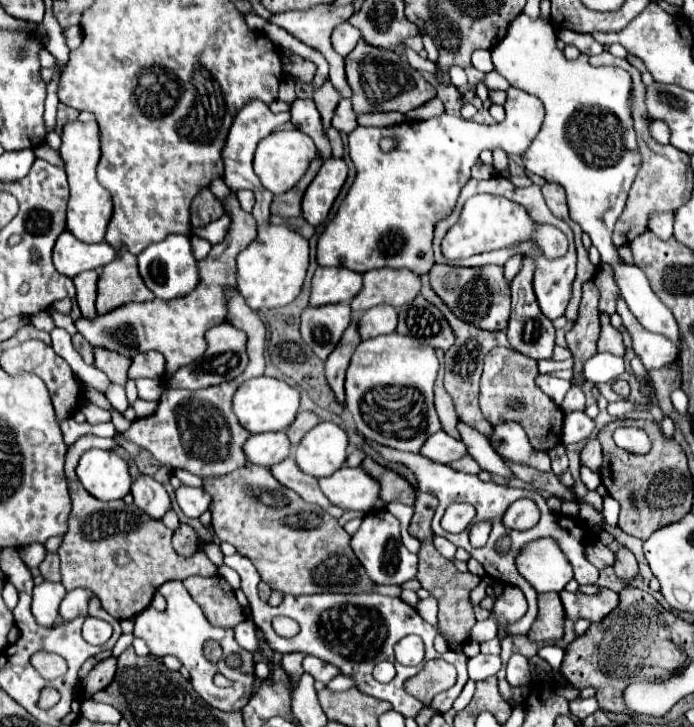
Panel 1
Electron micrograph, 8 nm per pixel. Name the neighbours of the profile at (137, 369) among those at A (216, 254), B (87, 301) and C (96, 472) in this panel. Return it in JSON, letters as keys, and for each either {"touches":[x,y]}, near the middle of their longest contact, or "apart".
{"A":{"touches":[157,351]},"B":"apart","C":"apart"}

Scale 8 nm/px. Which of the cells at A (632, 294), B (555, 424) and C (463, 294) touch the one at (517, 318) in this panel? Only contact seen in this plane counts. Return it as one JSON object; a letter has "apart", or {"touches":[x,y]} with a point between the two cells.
{"A":"apart","B":{"touches":[524,354]},"C":{"touches":[510,307]}}

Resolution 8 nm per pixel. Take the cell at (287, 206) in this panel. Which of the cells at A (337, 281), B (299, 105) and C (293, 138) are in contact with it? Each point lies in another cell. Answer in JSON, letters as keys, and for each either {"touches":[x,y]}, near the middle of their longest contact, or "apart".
{"A":"apart","B":{"touches":[320,154]},"C":{"touches":[299,178]}}

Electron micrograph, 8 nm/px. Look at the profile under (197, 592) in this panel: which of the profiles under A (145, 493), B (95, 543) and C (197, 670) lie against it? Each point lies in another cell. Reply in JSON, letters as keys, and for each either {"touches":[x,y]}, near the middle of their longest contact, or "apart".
{"A":"apart","B":{"touches":[199,575]},"C":{"touches":[201,609]}}

